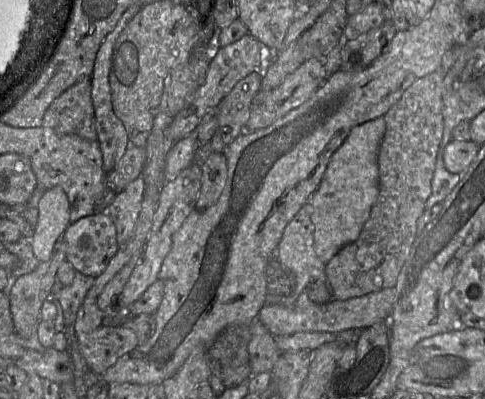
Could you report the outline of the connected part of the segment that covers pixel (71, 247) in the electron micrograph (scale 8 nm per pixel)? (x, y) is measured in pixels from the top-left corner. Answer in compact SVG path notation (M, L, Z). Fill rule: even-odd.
M102 210L70 223L62 238L66 243L66 260L78 272L87 276L101 275L120 248L114 221L107 211Z

